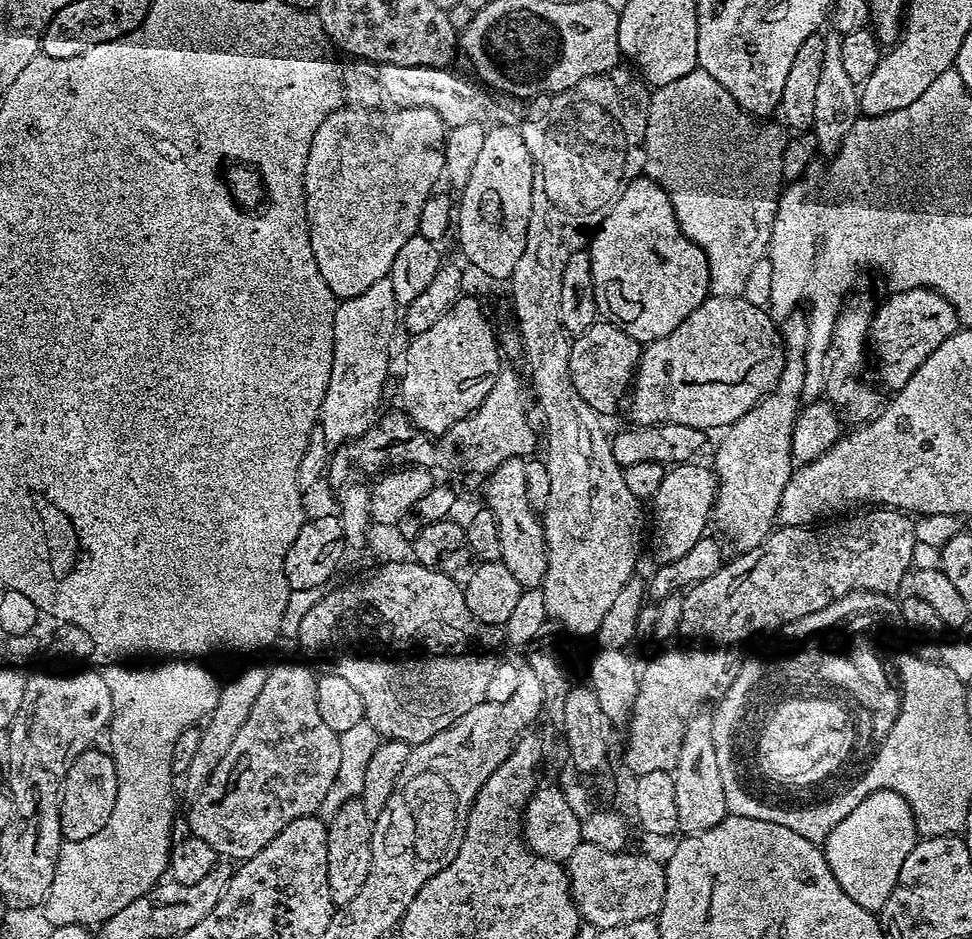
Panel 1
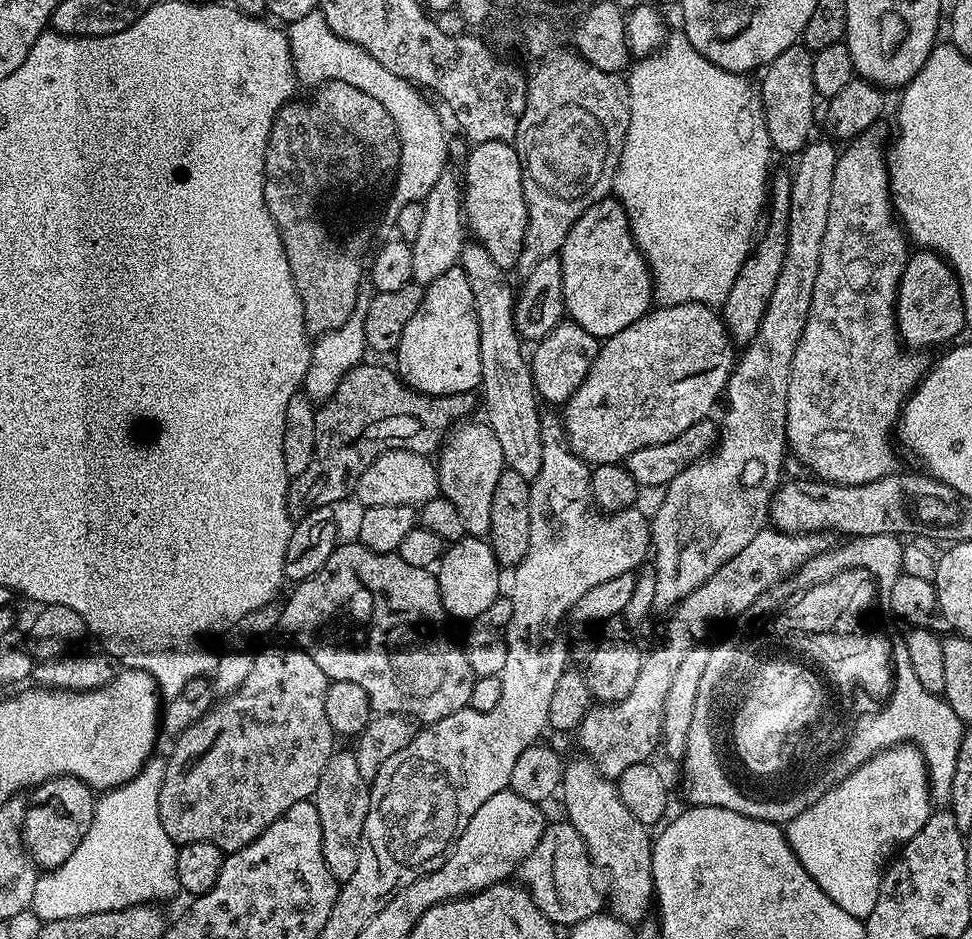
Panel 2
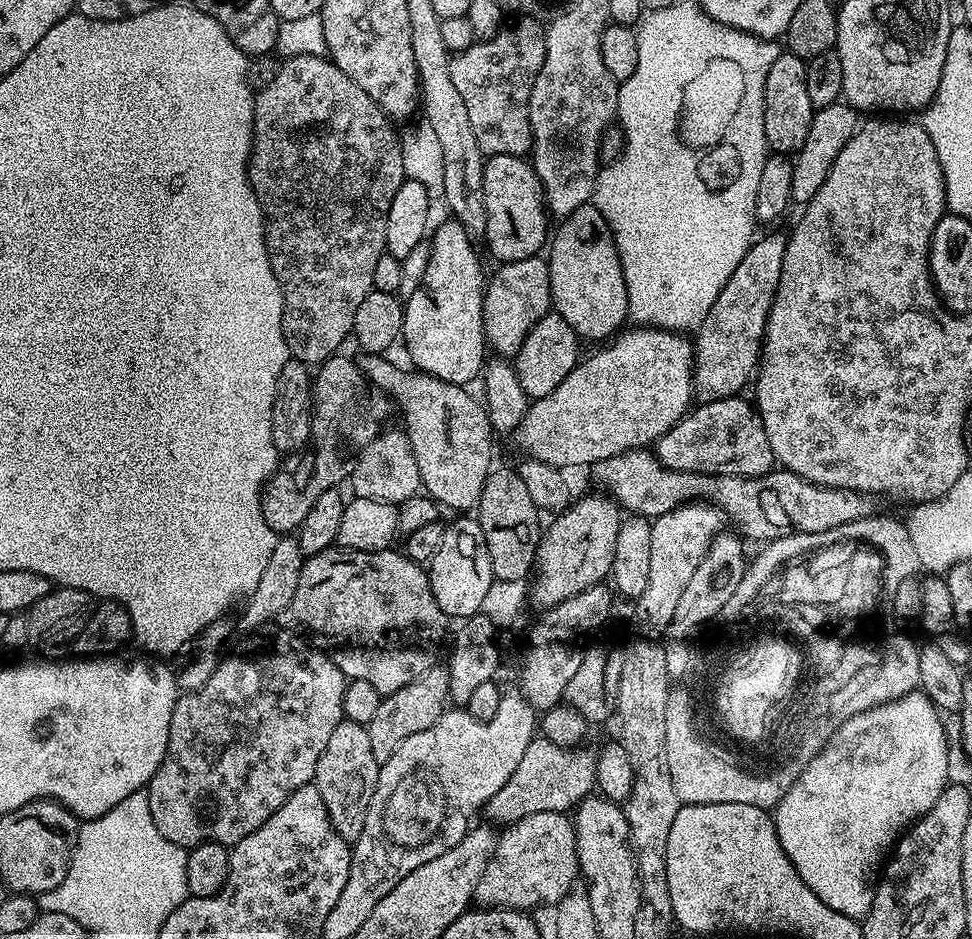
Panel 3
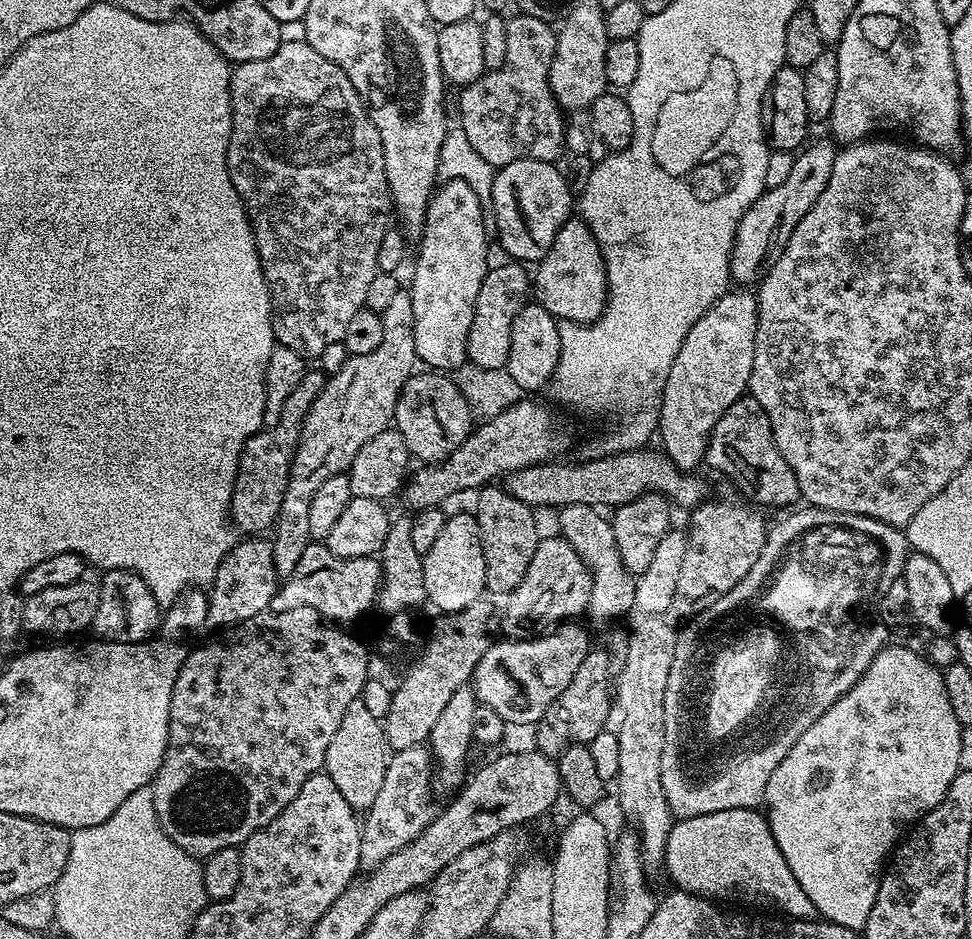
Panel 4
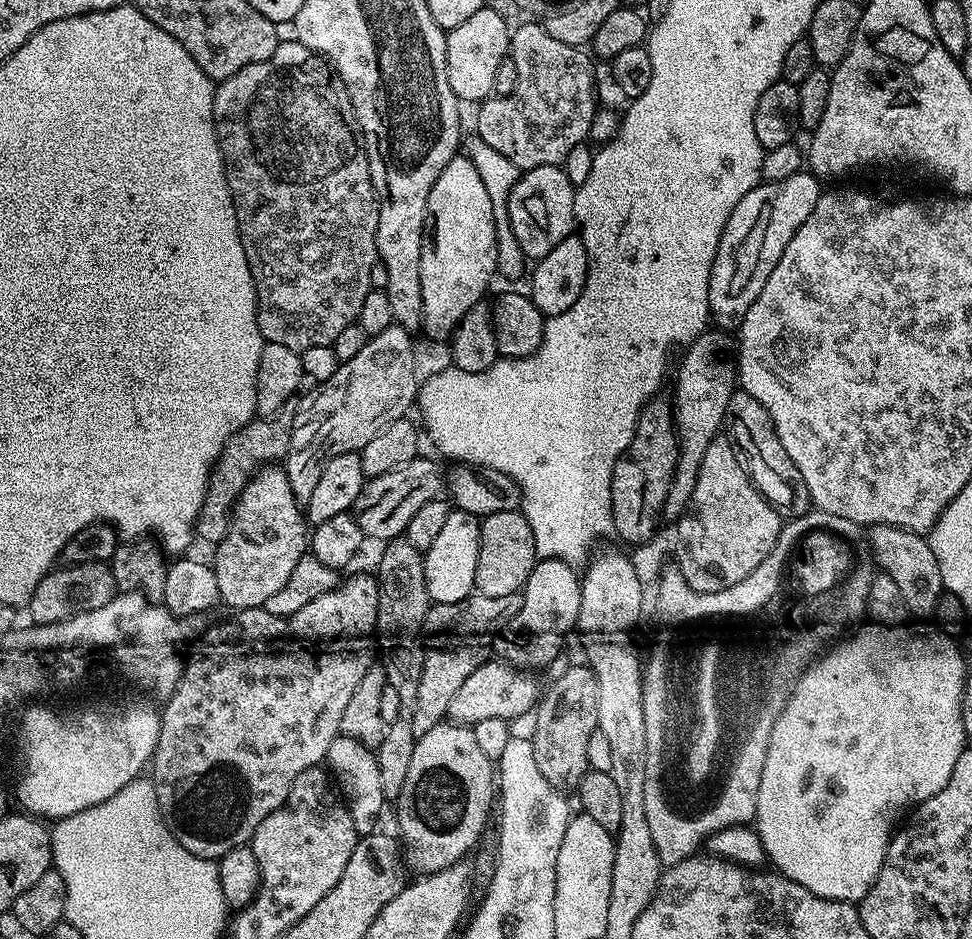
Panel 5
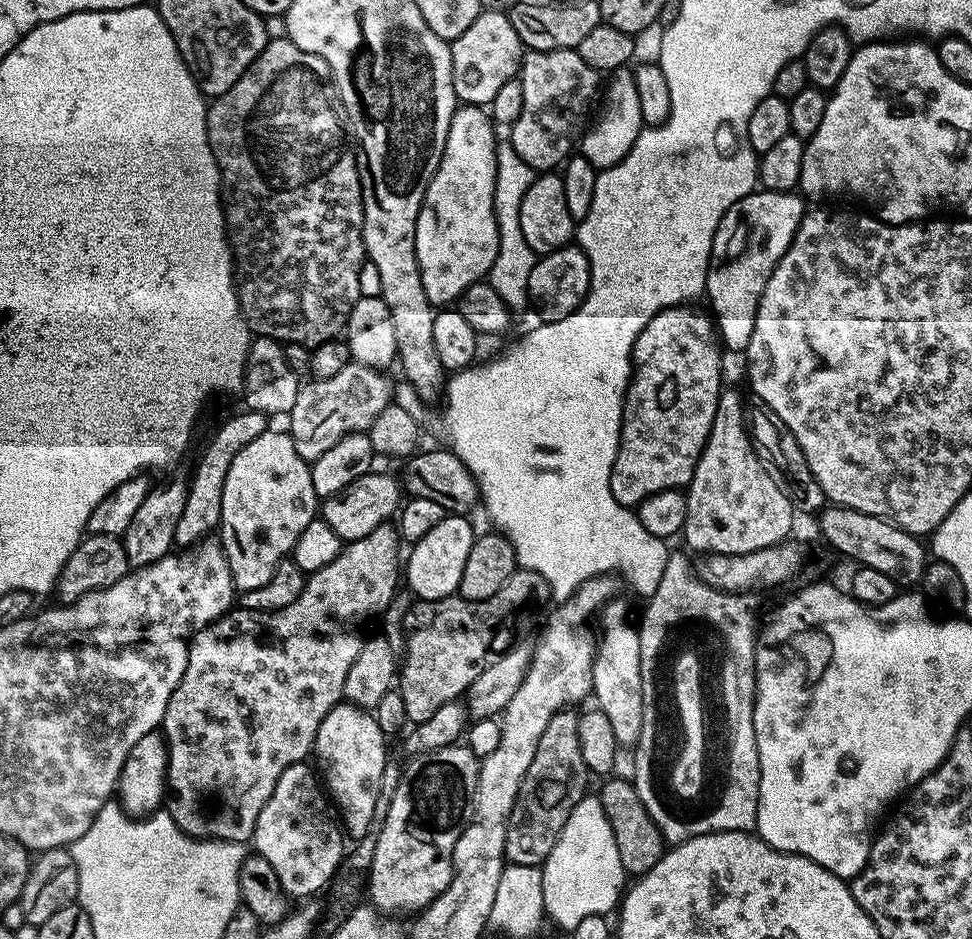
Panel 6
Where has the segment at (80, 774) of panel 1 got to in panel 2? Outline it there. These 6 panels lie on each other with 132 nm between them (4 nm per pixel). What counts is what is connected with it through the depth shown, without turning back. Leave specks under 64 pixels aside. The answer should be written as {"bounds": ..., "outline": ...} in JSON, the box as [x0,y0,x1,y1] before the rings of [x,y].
{"bounds":[24,776,96,870],"outline":[[[55,776],[31,789],[24,819],[24,847],[37,869],[51,870],[62,866],[62,862],[78,850],[78,842],[82,842],[82,838],[86,838],[86,830],[90,830],[96,802],[93,789],[73,776]]]}

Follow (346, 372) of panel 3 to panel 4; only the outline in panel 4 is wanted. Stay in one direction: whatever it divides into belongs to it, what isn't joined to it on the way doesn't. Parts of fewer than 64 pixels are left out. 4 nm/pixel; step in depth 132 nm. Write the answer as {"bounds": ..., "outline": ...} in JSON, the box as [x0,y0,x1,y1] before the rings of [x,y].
{"bounds":[228,371,325,534],"outline":[[[305,371],[304,379],[298,382],[298,386],[286,398],[277,424],[255,432],[244,443],[244,448],[240,451],[240,465],[236,471],[232,501],[228,507],[233,525],[239,531],[241,528],[248,532],[244,534],[264,534],[262,532],[267,533],[275,525],[279,511],[282,510],[282,498],[286,493],[287,478],[291,474],[292,459],[299,446],[304,419],[311,404],[324,388],[325,381],[323,371]]]}

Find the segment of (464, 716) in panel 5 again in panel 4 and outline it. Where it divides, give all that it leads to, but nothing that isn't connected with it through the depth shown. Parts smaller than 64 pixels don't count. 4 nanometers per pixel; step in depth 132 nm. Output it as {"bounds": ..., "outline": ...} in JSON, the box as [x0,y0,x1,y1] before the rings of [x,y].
{"bounds":[470,622,590,726],"outline":[[[564,622],[553,636],[536,634],[533,640],[504,638],[489,643],[486,654],[474,670],[470,687],[481,705],[490,707],[508,726],[529,724],[535,726],[546,710],[570,686],[570,678],[582,666],[582,658],[590,651],[588,632],[580,622]]]}

